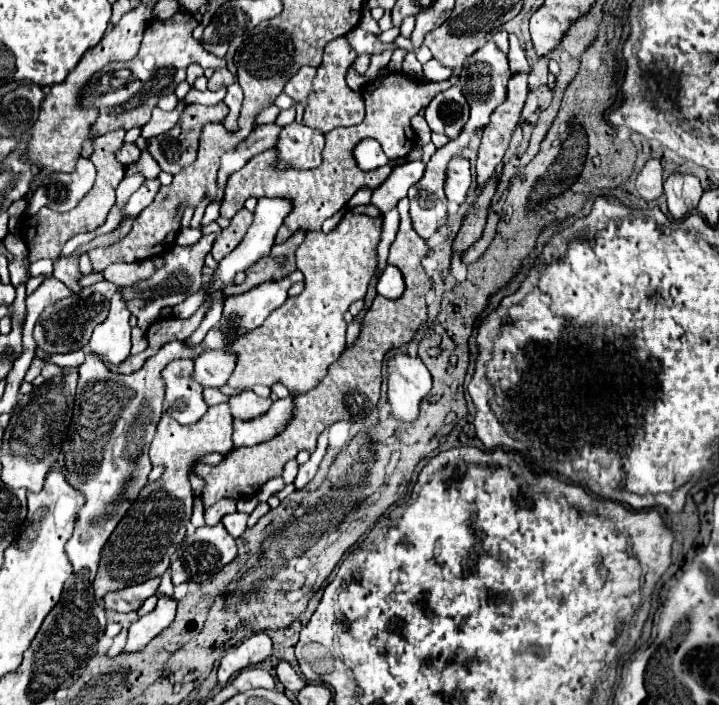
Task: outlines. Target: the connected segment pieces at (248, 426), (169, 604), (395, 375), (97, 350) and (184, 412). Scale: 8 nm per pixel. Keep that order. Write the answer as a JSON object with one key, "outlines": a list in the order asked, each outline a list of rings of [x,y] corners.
{"outlines":[[[[288,394],[282,400],[272,402],[266,414],[256,416],[254,420],[238,420],[234,418],[234,446],[252,446],[270,440],[274,434],[282,432],[294,414],[294,398],[296,394]]],[[[160,594],[156,608],[150,614],[146,614],[130,624],[128,642],[126,642],[124,650],[126,652],[142,650],[154,636],[158,636],[166,626],[172,624],[174,614],[176,614],[176,600]]],[[[398,352],[388,360],[388,400],[398,420],[414,422],[418,418],[420,400],[430,388],[432,376],[420,356]]],[[[122,294],[112,296],[108,318],[94,328],[88,348],[102,360],[120,364],[130,356],[130,310],[122,300]]],[[[174,360],[164,370],[166,400],[164,412],[180,424],[196,424],[208,410],[202,386],[192,378],[194,360]]]]}

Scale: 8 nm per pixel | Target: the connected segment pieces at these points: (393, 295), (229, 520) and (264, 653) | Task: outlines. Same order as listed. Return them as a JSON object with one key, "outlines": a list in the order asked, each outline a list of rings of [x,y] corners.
{"outlines":[[[[386,266],[382,278],[378,280],[378,294],[384,298],[390,298],[390,300],[396,300],[402,296],[404,288],[406,286],[404,286],[402,272],[396,266]]],[[[234,512],[234,514],[226,514],[226,516],[222,518],[222,524],[226,526],[226,530],[228,530],[234,538],[238,538],[238,536],[242,536],[242,532],[246,530],[246,520],[248,520],[248,514]]],[[[254,634],[244,640],[238,648],[226,652],[218,668],[218,684],[226,686],[226,682],[240,670],[248,666],[256,666],[272,654],[272,640],[268,634]]]]}

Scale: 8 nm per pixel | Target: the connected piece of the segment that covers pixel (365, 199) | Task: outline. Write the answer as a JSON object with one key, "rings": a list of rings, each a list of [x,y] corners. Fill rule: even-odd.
{"rings":[[[362,188],[360,192],[356,192],[350,202],[348,202],[348,208],[354,208],[354,206],[368,205],[370,204],[370,196],[372,196],[372,188]]]}

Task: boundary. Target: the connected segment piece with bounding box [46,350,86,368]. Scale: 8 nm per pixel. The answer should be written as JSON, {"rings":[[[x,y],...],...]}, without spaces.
{"rings":[[[82,350],[80,352],[72,352],[72,354],[54,354],[54,356],[46,358],[46,362],[56,364],[56,366],[74,366],[74,368],[78,368],[78,364],[82,364],[84,356],[86,354]]]}

